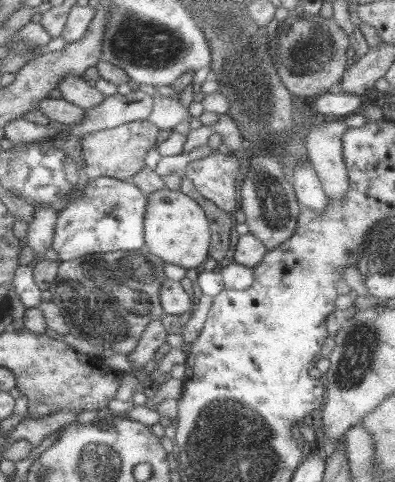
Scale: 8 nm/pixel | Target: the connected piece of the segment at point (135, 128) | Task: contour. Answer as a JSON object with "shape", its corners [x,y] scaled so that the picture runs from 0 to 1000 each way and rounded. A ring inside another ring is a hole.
{"shape":[[[332,251],[291,266],[266,266],[228,274],[208,284],[205,315],[215,340],[238,344],[258,363],[311,371],[332,380],[332,369],[370,346],[367,320],[395,299],[397,266],[372,251]]]}

